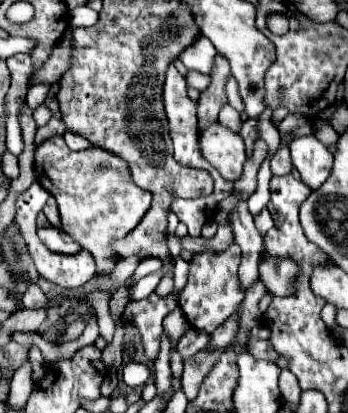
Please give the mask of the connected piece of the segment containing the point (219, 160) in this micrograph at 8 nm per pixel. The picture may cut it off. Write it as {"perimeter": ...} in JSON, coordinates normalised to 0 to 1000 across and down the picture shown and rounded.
{"perimeter":[[[629,293],[606,298],[589,317],[572,322],[578,375],[658,438],[681,438],[704,395],[704,351],[698,337],[635,303]]]}

